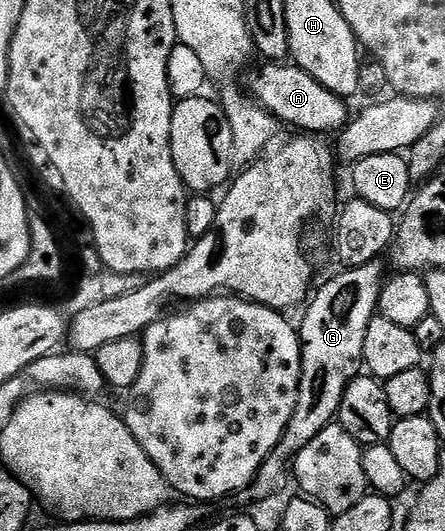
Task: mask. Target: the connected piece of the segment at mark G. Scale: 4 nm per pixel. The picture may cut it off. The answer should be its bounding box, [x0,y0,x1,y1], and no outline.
[219,258,387,511]

